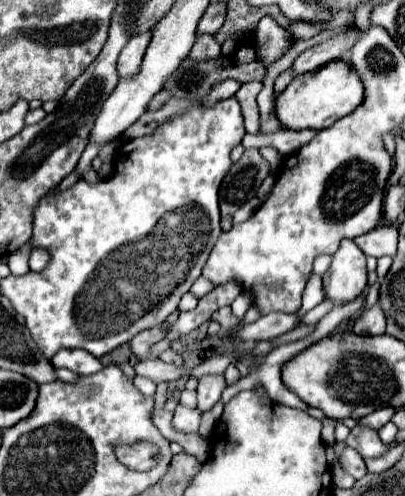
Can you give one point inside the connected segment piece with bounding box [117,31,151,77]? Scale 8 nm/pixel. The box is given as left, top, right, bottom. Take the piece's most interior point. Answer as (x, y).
(130, 59)

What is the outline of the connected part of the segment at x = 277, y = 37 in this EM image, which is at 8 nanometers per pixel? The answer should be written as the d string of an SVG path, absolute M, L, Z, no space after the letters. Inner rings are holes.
M265 15L259 21L257 39L257 57L263 65L271 65L291 47L291 37L283 27L279 27L279 23L271 15Z

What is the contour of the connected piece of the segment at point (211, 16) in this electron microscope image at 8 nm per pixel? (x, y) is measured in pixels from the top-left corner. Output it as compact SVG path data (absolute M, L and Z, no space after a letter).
M217 3L217 5L209 5L205 15L201 17L199 25L197 25L197 35L215 35L223 21L225 21L225 13L227 13L227 5L225 3Z

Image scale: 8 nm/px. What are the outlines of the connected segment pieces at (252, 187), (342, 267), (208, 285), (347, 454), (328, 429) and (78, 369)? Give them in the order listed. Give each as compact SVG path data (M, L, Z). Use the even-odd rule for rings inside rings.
M245 149L241 159L231 165L229 173L225 175L221 183L221 191L219 191L223 231L231 229L233 215L239 209L239 203L253 199L259 185L269 173L271 173L271 167L261 157L259 149Z
M345 239L333 255L333 261L323 275L325 299L335 305L345 305L361 297L367 289L367 267L365 255L355 245L355 241Z
M199 277L195 283L193 283L193 287L191 287L191 291L197 295L197 297L203 297L203 295L207 295L213 287L217 287L217 285L213 285L209 279L205 279L205 277Z
M345 449L345 451L343 451L343 455L341 455L341 465L343 465L345 471L351 473L355 479L361 479L361 477L367 473L365 461L363 461L363 457L361 457L355 449Z
M323 417L321 421L323 421L323 441L327 445L333 445L335 443L335 425L337 425L337 421L331 419L331 417Z
M61 349L51 359L51 363L55 367L65 367L77 375L93 375L103 369L101 361L91 353L85 353L83 349Z

